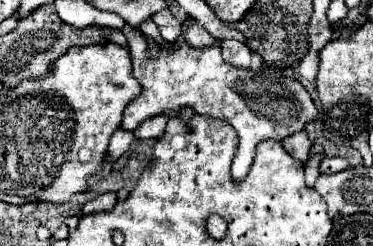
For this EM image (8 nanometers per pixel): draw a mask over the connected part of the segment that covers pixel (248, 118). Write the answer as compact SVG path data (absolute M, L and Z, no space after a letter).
M185 23L181 25L179 37L173 41L173 47L159 47L155 59L147 55L147 39L141 35L129 41L133 77L141 83L143 91L133 99L123 115L123 129L135 131L145 119L165 115L173 117L179 109L189 107L199 115L217 117L219 121L231 125L241 141L233 157L231 173L239 181L249 173L249 167L255 157L255 147L267 139L283 139L297 131L303 131L309 121L317 119L317 109L307 93L307 89L293 77L287 77L281 69L263 65L259 71L237 69L223 61L219 41L209 47L193 47L185 39Z

